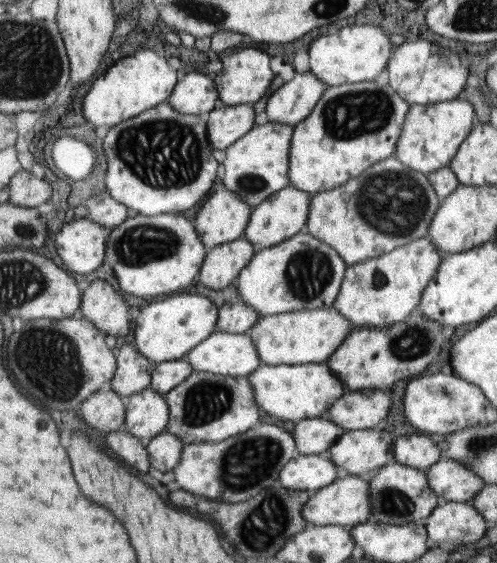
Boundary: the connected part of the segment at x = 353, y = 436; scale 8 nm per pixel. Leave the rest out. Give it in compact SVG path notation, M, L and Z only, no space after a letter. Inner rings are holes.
M365 429L346 431L334 446L327 451L326 455L334 461L341 474L369 477L379 469L379 466L385 465L385 462L389 462L393 458L393 451L393 438L391 438L389 432Z

